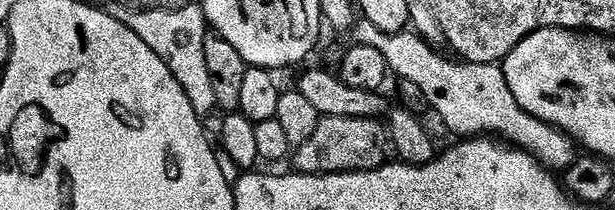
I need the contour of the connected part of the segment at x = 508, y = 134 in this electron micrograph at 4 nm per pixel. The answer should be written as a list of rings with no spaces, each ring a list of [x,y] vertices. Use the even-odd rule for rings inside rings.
[[[364,18],[354,23],[351,36],[354,36],[352,39],[356,43],[379,50],[379,54],[383,54],[390,69],[396,75],[398,72],[401,80],[419,86],[419,90],[423,90],[425,95],[426,105],[437,111],[446,130],[454,132],[457,138],[500,138],[504,143],[533,156],[550,170],[564,170],[573,164],[574,141],[560,128],[527,114],[527,110],[515,100],[515,94],[511,94],[505,69],[500,63],[471,64],[458,62],[456,59],[447,60],[437,53],[440,51],[434,45],[426,42],[416,32],[384,32]]]

